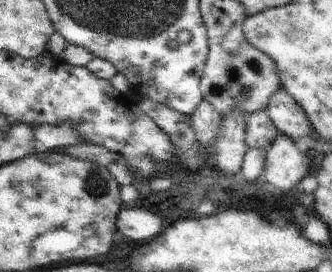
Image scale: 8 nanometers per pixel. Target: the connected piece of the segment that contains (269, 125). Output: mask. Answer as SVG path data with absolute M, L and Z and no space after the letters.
M267 110L254 111L247 115L245 142L249 148L267 150L280 134Z

